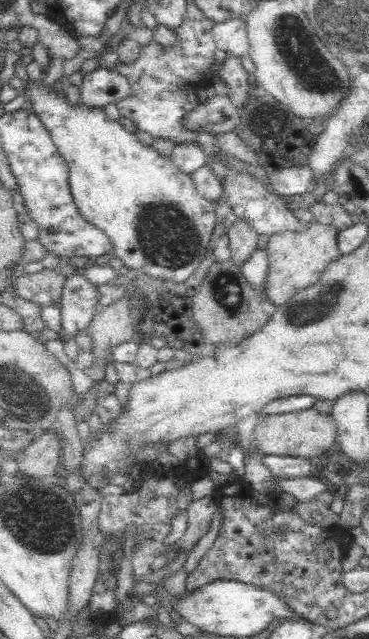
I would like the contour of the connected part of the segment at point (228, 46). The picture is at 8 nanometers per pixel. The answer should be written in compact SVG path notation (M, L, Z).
M232 16L224 21L215 22L212 33L218 49L234 57L247 58L249 39L244 17Z

